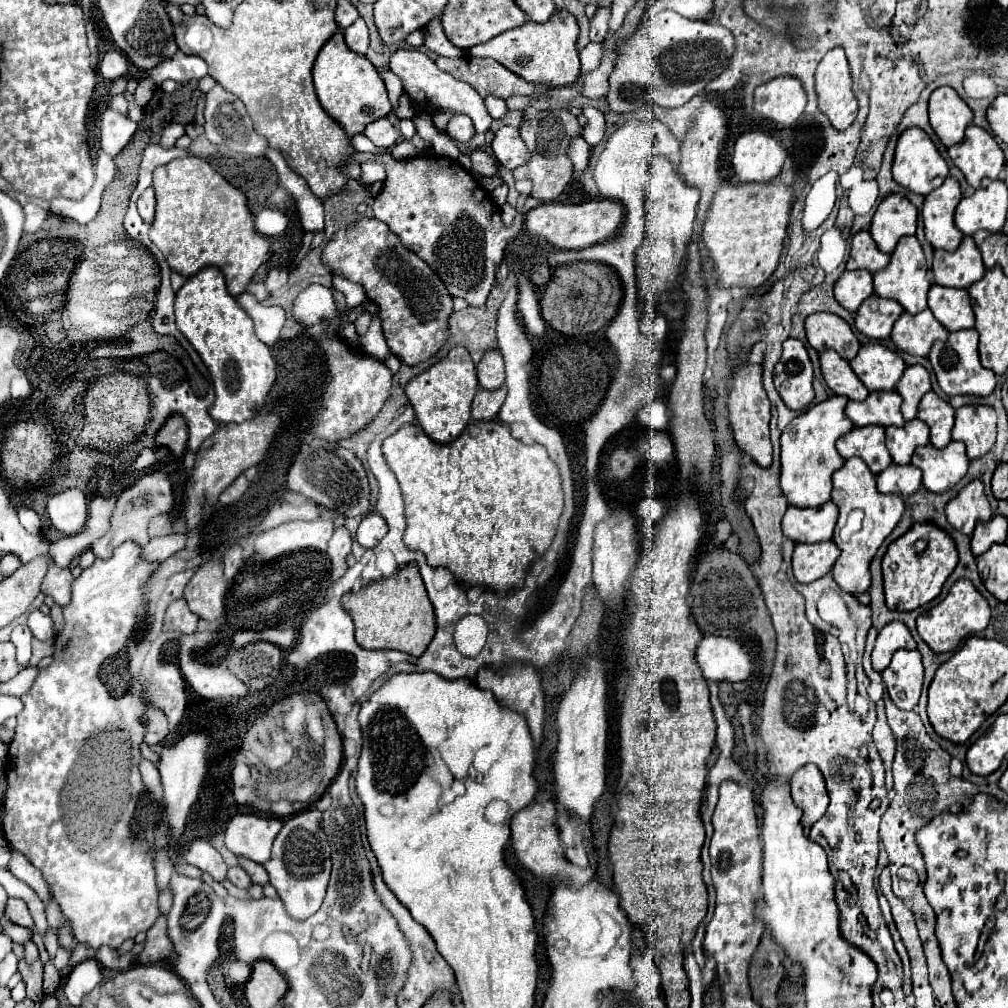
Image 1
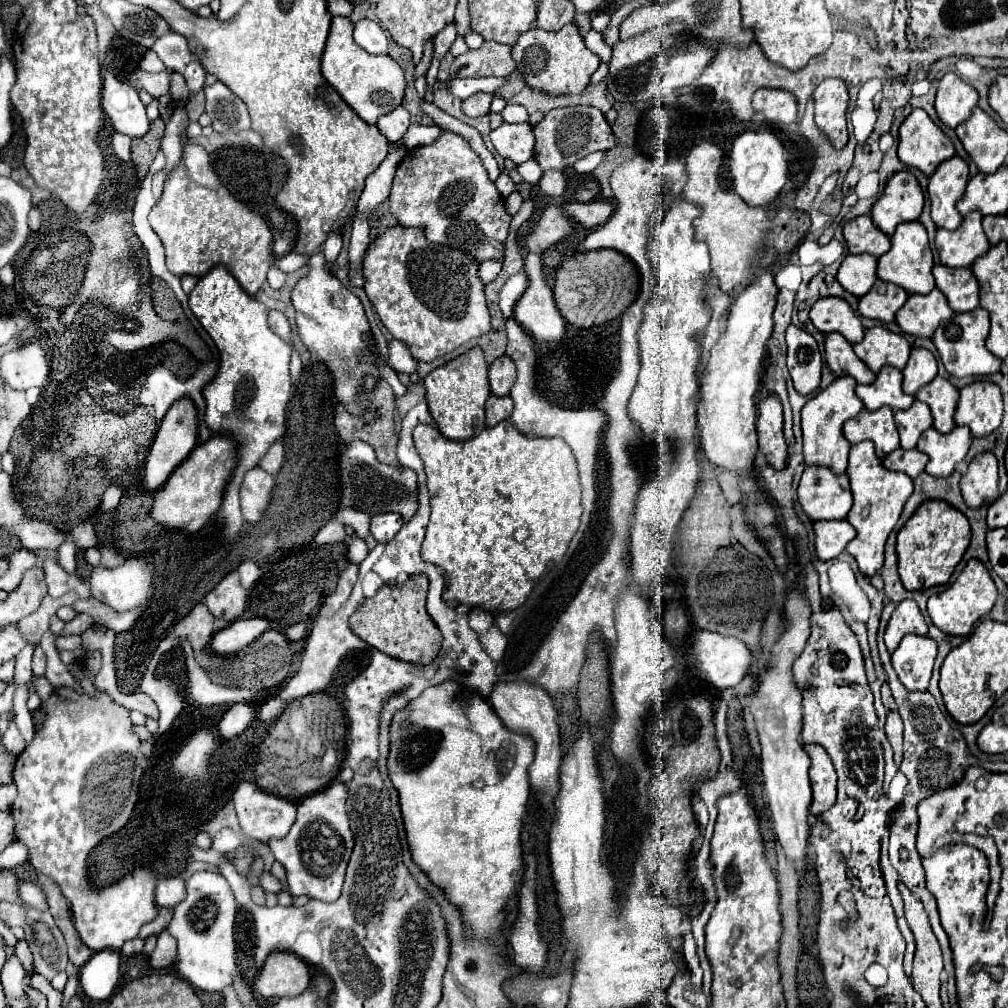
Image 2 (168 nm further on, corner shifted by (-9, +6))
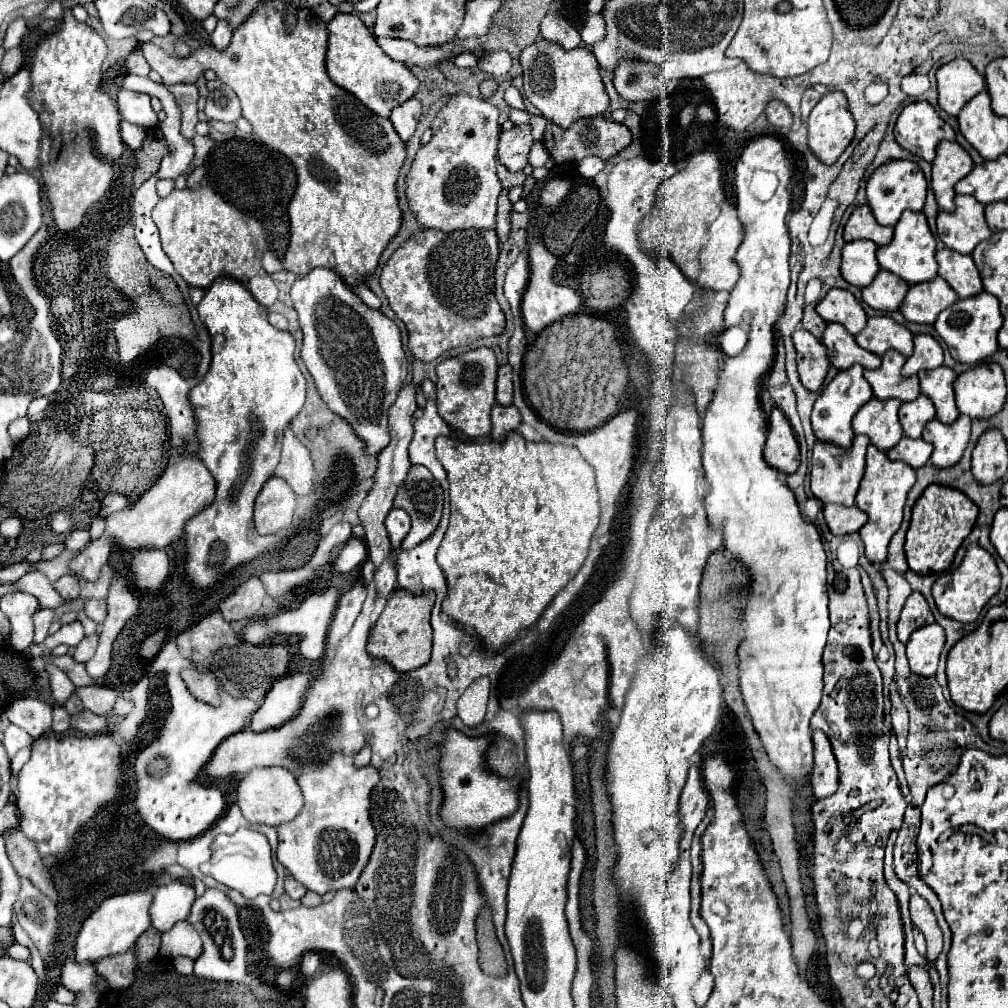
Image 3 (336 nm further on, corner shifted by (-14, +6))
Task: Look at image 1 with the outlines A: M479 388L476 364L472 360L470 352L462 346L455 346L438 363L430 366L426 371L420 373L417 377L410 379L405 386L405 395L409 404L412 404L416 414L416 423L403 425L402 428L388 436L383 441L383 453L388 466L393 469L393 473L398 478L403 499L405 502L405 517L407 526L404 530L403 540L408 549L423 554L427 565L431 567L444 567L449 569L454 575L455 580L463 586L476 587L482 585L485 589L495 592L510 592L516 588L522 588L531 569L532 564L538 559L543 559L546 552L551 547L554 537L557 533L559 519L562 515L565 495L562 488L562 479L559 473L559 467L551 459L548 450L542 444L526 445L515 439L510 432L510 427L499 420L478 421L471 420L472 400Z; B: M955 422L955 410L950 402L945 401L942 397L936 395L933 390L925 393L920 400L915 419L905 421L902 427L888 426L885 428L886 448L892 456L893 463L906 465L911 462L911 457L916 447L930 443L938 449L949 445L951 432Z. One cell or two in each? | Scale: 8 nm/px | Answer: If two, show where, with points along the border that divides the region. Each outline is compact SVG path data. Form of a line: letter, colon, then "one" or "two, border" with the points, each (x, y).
A: two, border (471, 420), (454, 440), (443, 443), (433, 440), (416, 423)
B: two, border (916, 416), (927, 426), (930, 442)

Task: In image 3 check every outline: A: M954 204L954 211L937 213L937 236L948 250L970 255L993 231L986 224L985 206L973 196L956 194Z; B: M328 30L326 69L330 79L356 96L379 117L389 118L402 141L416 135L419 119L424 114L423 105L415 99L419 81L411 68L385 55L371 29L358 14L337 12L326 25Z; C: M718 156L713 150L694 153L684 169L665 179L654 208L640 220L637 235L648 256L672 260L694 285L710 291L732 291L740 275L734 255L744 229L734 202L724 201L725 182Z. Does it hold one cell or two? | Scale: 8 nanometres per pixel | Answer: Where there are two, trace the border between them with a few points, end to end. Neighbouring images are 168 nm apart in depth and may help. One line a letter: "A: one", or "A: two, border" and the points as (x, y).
A: one
B: two, border (413, 97), (398, 104), (390, 112), (389, 118)
C: one

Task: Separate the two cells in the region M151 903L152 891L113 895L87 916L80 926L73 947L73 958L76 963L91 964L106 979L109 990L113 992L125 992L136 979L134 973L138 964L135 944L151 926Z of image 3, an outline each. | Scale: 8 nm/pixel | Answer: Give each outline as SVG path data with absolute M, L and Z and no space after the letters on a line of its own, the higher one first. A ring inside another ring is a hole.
M134 891L113 895L100 904L80 926L73 947L76 963L97 963L112 955L124 954L135 948L137 940L151 926L149 909L152 903L152 891Z
M133 948L124 954L104 957L104 959L97 961L97 963L93 963L92 966L98 971L98 974L100 974L103 979L106 979L109 990L113 992L125 992L136 979L134 973L138 968L137 951Z

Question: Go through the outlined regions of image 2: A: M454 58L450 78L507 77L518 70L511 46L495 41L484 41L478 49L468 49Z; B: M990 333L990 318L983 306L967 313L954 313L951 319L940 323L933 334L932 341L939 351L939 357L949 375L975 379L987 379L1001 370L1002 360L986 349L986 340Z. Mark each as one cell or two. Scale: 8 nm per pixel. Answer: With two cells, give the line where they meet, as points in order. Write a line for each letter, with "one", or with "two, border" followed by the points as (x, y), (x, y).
A: one
B: one

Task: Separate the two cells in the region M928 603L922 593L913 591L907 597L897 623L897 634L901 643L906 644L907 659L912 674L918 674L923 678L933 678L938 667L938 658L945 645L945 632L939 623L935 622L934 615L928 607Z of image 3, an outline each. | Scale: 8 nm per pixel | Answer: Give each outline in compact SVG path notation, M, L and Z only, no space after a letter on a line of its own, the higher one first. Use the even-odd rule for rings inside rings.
M913 591L907 597L897 623L897 634L901 643L907 644L916 629L935 622L928 605L922 593Z
M934 622L916 629L906 644L907 659L912 674L933 678L944 645L945 632L939 623Z

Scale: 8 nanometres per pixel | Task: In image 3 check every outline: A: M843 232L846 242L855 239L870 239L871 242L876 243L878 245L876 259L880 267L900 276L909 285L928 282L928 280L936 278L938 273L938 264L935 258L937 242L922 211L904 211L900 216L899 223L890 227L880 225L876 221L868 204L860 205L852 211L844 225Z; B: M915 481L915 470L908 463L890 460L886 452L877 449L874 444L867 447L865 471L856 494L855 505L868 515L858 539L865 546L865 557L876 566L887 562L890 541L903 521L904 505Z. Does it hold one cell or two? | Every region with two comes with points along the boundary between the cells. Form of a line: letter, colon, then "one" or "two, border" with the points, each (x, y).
A: two, border (893, 227), (891, 239), (886, 244), (884, 243), (878, 247)
B: one

